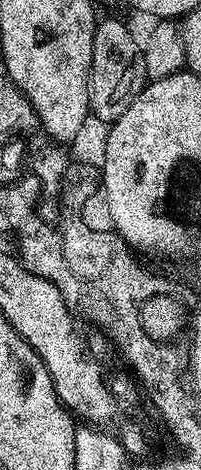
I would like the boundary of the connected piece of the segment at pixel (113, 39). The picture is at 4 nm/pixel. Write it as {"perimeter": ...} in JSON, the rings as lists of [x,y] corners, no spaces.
{"perimeter":[[[116,18],[101,19],[94,32],[94,50],[91,52],[91,74],[88,76],[89,113],[111,124],[129,109],[130,102],[147,83],[145,58],[141,43],[135,40],[129,28]]]}

